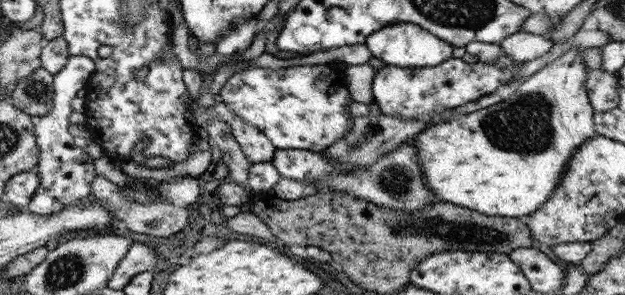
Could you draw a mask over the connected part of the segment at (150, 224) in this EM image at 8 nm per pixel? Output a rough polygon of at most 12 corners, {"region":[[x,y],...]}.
{"region":[[94,175],[90,196],[104,202],[113,223],[151,237],[178,233],[184,208],[130,203]]}

